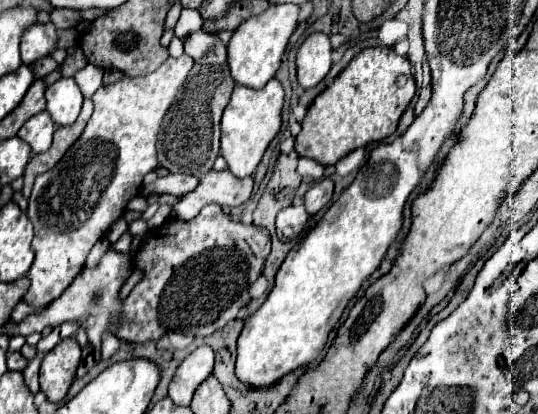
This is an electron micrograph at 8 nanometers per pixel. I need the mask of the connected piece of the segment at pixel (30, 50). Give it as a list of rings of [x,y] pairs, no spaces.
[[[36,23],[34,27],[28,27],[22,43],[20,43],[20,53],[22,53],[22,63],[30,65],[42,57],[52,55],[52,51],[56,49],[56,27],[52,23]]]

